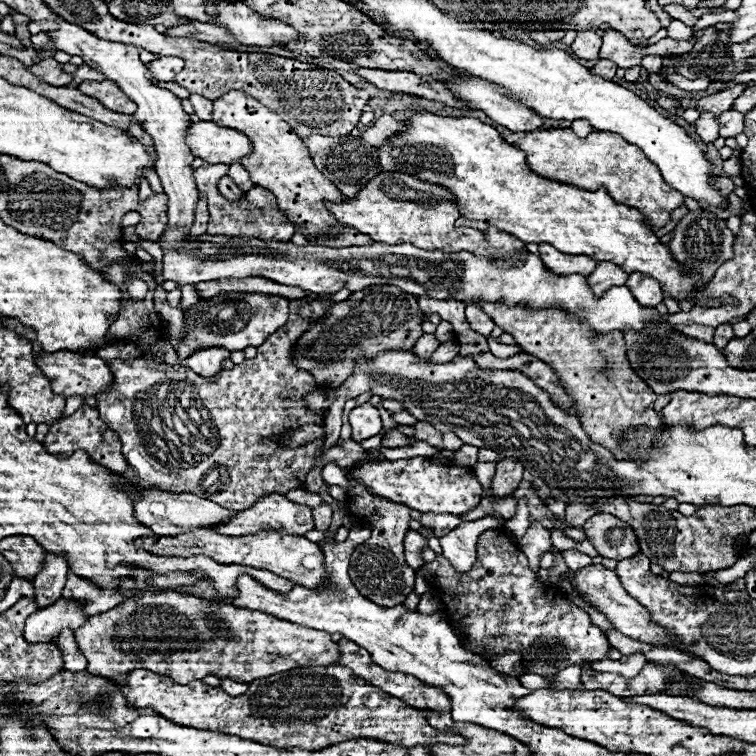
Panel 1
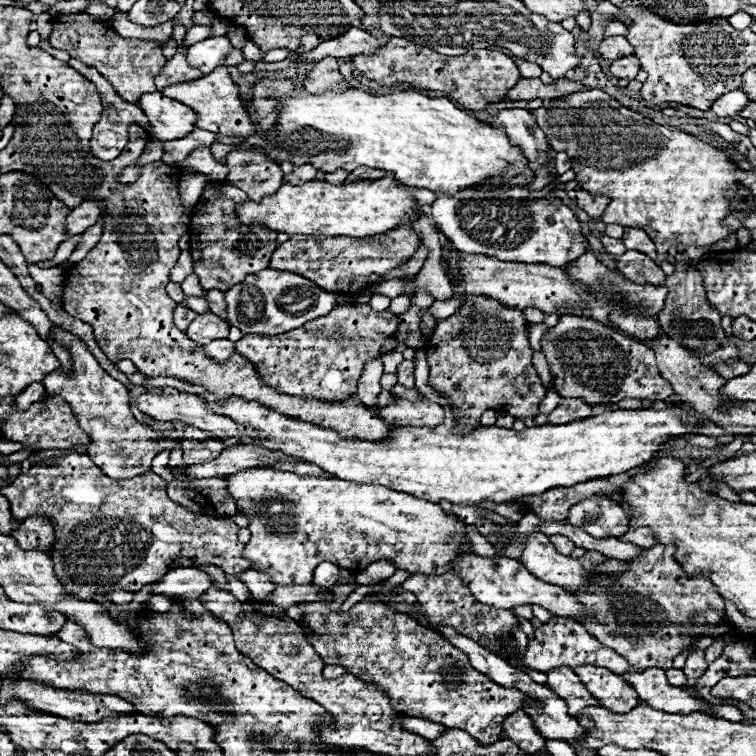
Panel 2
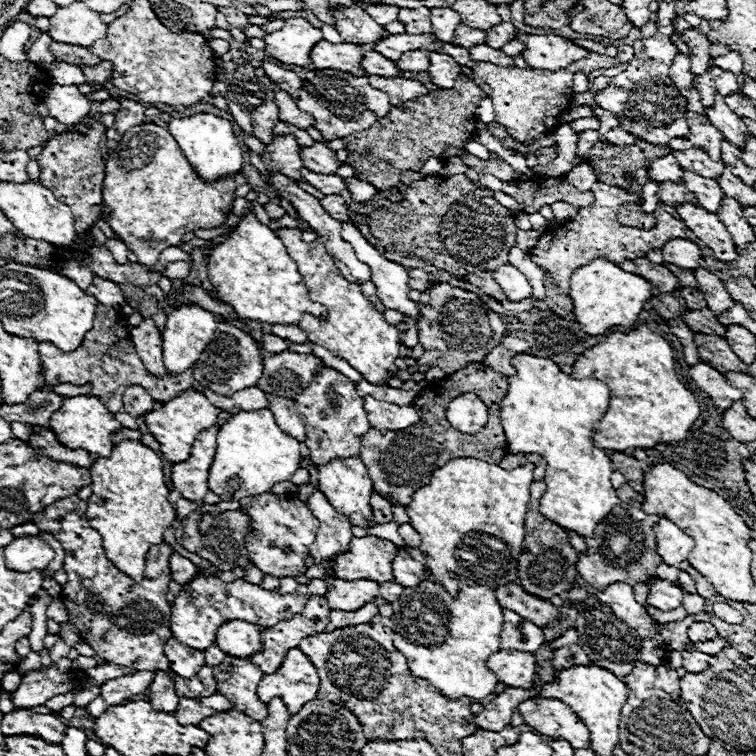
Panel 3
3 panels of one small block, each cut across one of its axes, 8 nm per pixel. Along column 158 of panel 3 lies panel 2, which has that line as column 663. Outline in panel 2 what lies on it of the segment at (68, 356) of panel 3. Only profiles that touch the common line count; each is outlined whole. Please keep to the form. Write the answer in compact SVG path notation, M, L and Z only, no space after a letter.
M570 314L560 316L558 324L542 336L540 344L550 364L554 390L560 396L580 396L586 404L598 406L616 404L626 398L666 400L674 394L670 382L660 376L650 348L600 322Z

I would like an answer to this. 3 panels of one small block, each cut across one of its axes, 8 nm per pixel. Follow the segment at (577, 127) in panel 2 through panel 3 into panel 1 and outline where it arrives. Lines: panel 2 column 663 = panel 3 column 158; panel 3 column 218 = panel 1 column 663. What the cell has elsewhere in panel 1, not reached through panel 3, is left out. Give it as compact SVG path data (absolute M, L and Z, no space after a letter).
M570 128L536 130L514 142L514 148L526 152L526 160L538 176L584 190L598 190L604 186L616 202L640 210L648 222L658 228L670 220L674 208L684 204L684 196L674 188L668 188L656 164L652 164L640 148L628 144L622 136L612 136L610 132L592 132L586 138L578 138Z

